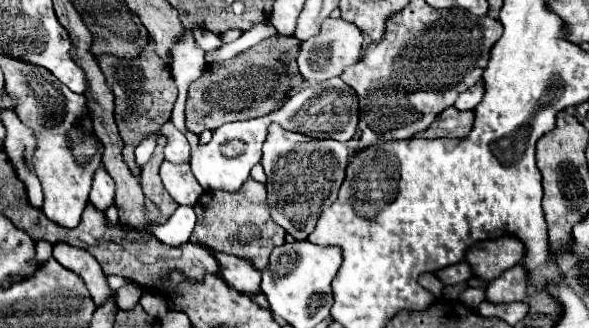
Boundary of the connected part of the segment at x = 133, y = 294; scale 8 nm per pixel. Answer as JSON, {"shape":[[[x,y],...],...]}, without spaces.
{"shape":[[[128,283],[128,285],[120,287],[116,293],[118,293],[116,295],[116,303],[124,311],[132,309],[140,301],[140,297],[142,297],[142,291],[140,291],[140,287],[136,287],[136,283]]]}

